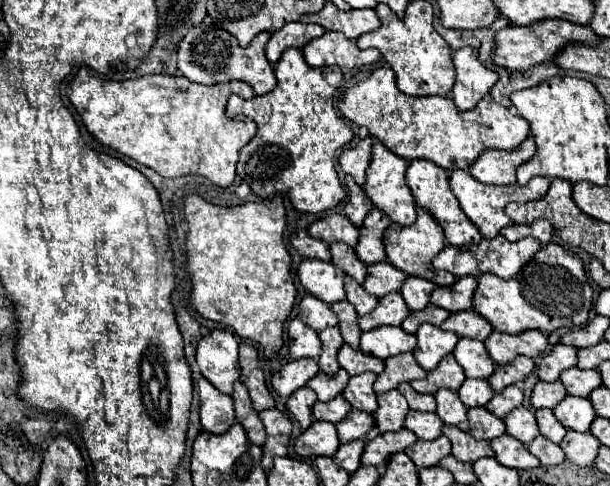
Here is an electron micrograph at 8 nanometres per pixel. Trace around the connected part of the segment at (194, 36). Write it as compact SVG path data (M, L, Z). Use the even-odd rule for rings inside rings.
M199 23L199 25L193 25L183 37L183 41L179 43L177 67L187 79L201 83L201 85L215 85L215 83L225 83L231 79L239 79L239 81L249 83L255 95L265 95L277 85L275 71L265 57L265 45L269 37L271 37L269 31L259 33L251 41L249 47L241 47L239 41L235 41L235 35L227 33L225 29Z

